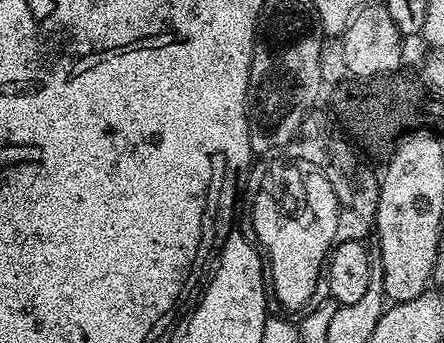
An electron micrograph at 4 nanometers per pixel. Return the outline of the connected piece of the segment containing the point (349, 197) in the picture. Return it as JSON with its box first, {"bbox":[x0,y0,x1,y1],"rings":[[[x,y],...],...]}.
{"bbox":[284,134,380,225],"rings":[[[296,134],[293,142],[285,148],[284,153],[304,157],[299,163],[304,163],[310,171],[314,171],[316,175],[321,175],[322,179],[325,179],[326,185],[332,191],[339,212],[359,211],[364,222],[368,225],[374,223],[374,215],[378,211],[380,179],[376,171],[374,175],[372,168],[365,167],[358,160],[359,152],[352,146],[349,138],[346,138],[343,143],[330,143],[330,139],[305,139]]]}

